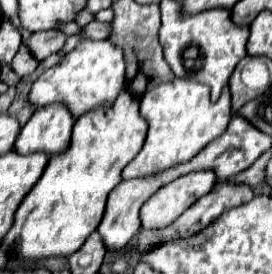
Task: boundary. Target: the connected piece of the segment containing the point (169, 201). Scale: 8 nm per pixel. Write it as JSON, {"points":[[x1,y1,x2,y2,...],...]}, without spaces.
{"points":[[199,170,179,176,171,184,165,184,141,206,143,228,165,228,177,220,191,204,195,204,199,196,211,190,215,180,215,172]]}

